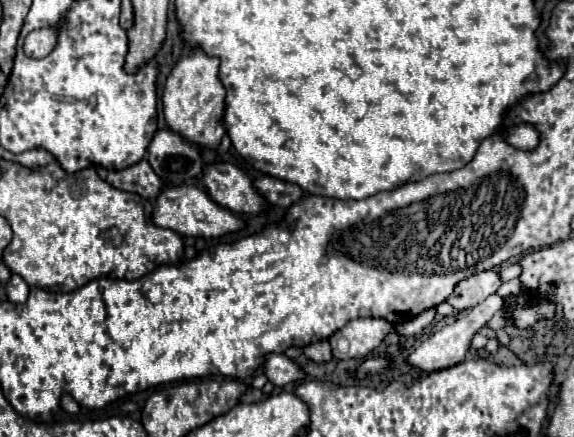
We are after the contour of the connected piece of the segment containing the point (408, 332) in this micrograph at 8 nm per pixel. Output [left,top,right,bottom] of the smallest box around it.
[395,308,435,336]

